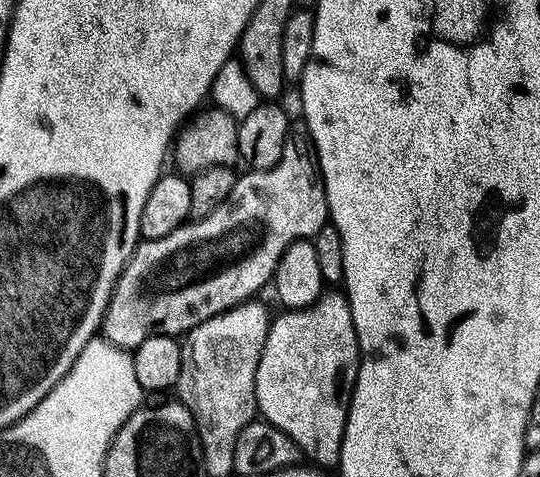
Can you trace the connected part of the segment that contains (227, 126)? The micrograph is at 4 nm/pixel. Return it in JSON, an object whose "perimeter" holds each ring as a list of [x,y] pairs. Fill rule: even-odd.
{"perimeter":[[[209,100],[201,104],[179,126],[172,142],[172,154],[168,156],[169,170],[193,183],[201,181],[206,174],[243,170],[246,165],[242,151],[243,122],[243,116],[226,103]]]}

